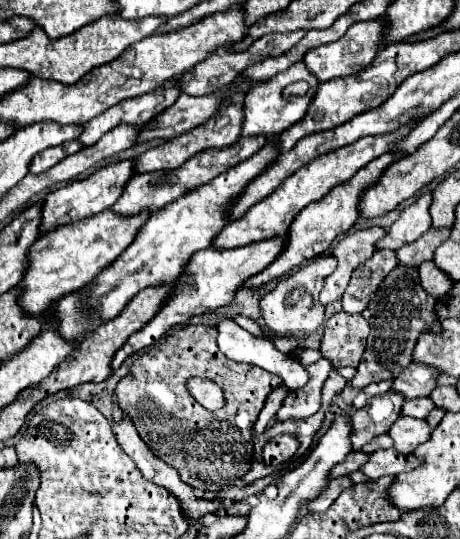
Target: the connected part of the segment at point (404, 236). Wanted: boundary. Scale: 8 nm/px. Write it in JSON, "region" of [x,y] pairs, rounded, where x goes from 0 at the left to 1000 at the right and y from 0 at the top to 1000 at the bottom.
{"region":[[[939,356],[917,360],[896,382],[887,382],[870,393],[870,404],[848,419],[839,438],[830,445],[822,445],[817,456],[865,464],[883,449],[909,445],[939,419],[935,378],[939,378]]]}

